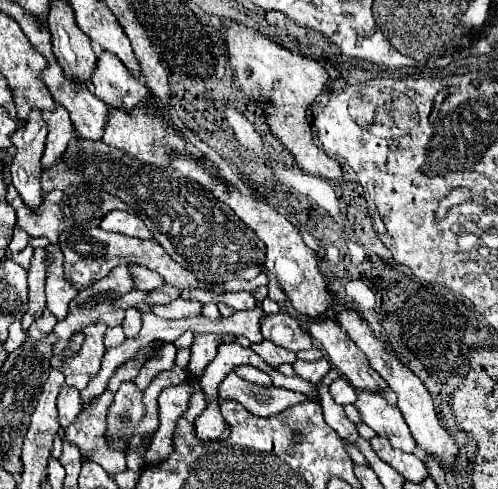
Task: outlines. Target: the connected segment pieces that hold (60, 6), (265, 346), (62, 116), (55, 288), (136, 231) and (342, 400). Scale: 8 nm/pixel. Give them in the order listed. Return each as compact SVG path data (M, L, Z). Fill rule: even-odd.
M52 1L48 27L58 64L70 75L76 75L80 81L88 81L96 67L96 53L92 51L88 35L78 29L74 21L74 9L68 1Z
M262 341L262 343L252 343L250 345L260 357L264 357L264 361L268 363L268 365L272 365L272 367L278 367L278 365L282 365L282 363L296 363L296 353L292 353L292 351L287 349L282 349L282 347L278 347L278 345L272 345L270 341Z
M56 105L54 111L42 111L42 117L48 123L48 139L42 153L42 165L50 167L58 157L62 157L68 141L76 135L76 131L72 127L68 111L62 105Z
M48 245L48 275L46 275L46 307L56 315L56 319L64 319L68 313L68 303L76 297L76 289L64 281L62 269L62 253L58 245Z
M112 211L108 213L100 227L104 231L116 231L128 237L138 237L138 239L152 239L152 233L148 231L148 227L144 225L144 221L134 215L134 213L126 213L126 211Z
M338 377L332 385L330 385L330 393L332 393L332 397L334 397L334 401L336 403L340 403L340 405L348 405L348 403L354 403L356 401L356 391L354 391L354 387L344 379L344 377Z

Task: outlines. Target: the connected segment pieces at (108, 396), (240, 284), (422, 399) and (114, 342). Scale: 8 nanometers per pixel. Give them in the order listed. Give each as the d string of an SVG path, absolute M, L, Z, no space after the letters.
M104 391L100 397L96 397L90 407L82 409L74 423L64 429L64 439L68 439L68 443L80 449L84 461L98 463L106 473L120 473L128 469L126 453L110 451L104 441L106 415L108 407L112 405L112 399L112 391Z
M260 273L256 279L252 281L244 281L244 279L234 279L234 281L228 281L228 283L222 283L222 285L216 285L212 291L216 293L226 293L226 291L254 291L262 285L268 285L268 277L264 273Z
M352 309L340 311L338 323L340 323L340 327L350 335L350 339L358 345L358 349L366 355L370 367L372 367L372 369L388 383L388 387L396 393L396 397L398 397L398 407L400 407L400 411L404 413L404 419L406 419L406 423L408 423L408 427L410 427L410 433L412 433L418 449L420 449L424 455L432 455L436 461L440 461L440 465L442 465L446 471L452 471L454 465L456 465L458 445L456 445L456 441L452 439L452 435L440 425L438 413L436 413L436 409L434 409L434 405L432 405L432 397L430 397L430 393L426 391L426 387L422 385L422 381L420 381L406 365L402 365L396 355L392 355L392 353L388 353L388 351L384 349L382 341L378 341L378 339L374 337L374 331L370 329L368 321L364 321L356 311L352 311Z
M114 327L114 329L108 329L106 331L106 337L104 337L104 345L106 347L118 347L118 345L122 345L124 343L124 331L122 331L122 327Z

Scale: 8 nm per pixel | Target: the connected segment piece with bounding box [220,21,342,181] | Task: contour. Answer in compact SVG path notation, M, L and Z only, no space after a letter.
M222 21L220 27L224 29L224 39L230 53L230 65L234 71L234 83L250 97L254 99L264 97L264 101L268 101L266 107L268 127L278 139L282 139L282 145L288 147L288 151L294 155L298 167L310 175L318 175L328 181L340 179L342 177L340 163L324 155L324 151L316 147L306 119L306 109L316 101L316 97L322 93L328 81L326 69L314 59L296 55L290 49L280 47L268 37L234 21Z

